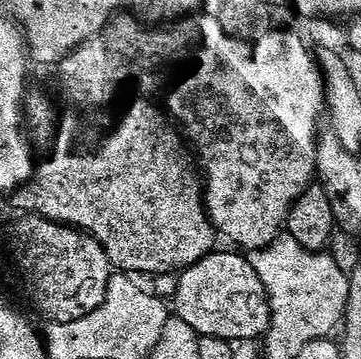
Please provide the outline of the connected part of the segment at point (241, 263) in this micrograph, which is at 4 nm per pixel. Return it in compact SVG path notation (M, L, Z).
M221 251L181 272L179 279L182 280L174 291L173 314L190 326L198 337L237 341L265 336L270 330L272 310L264 281L245 254Z

